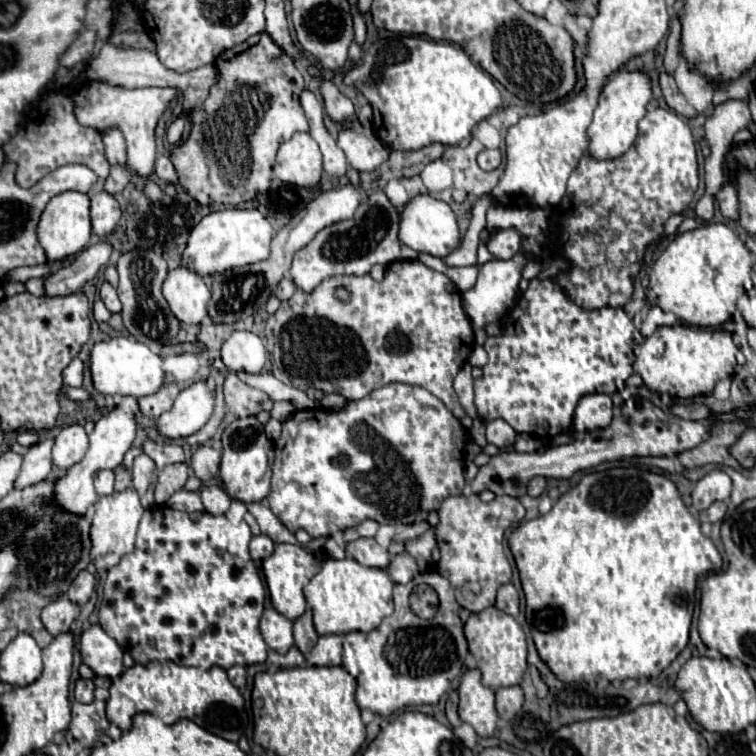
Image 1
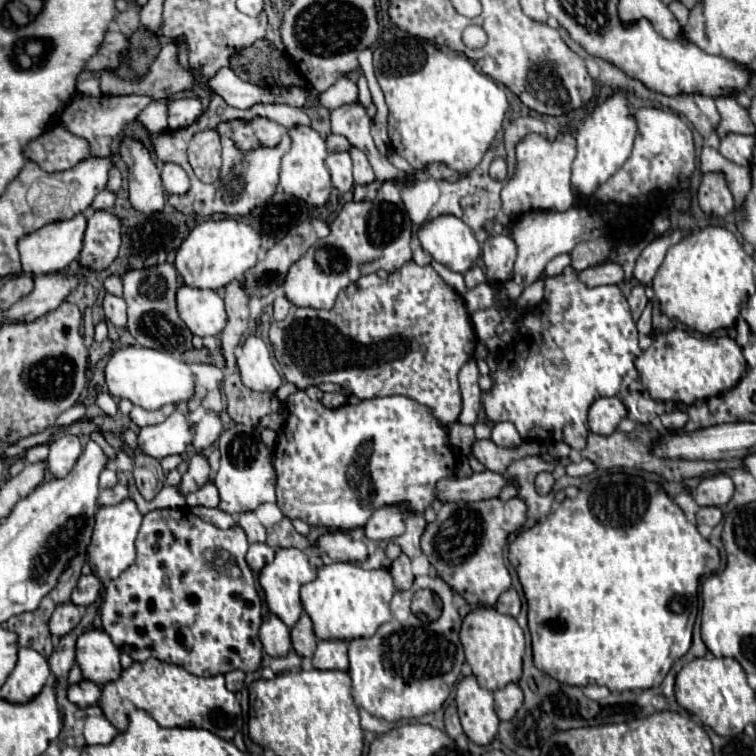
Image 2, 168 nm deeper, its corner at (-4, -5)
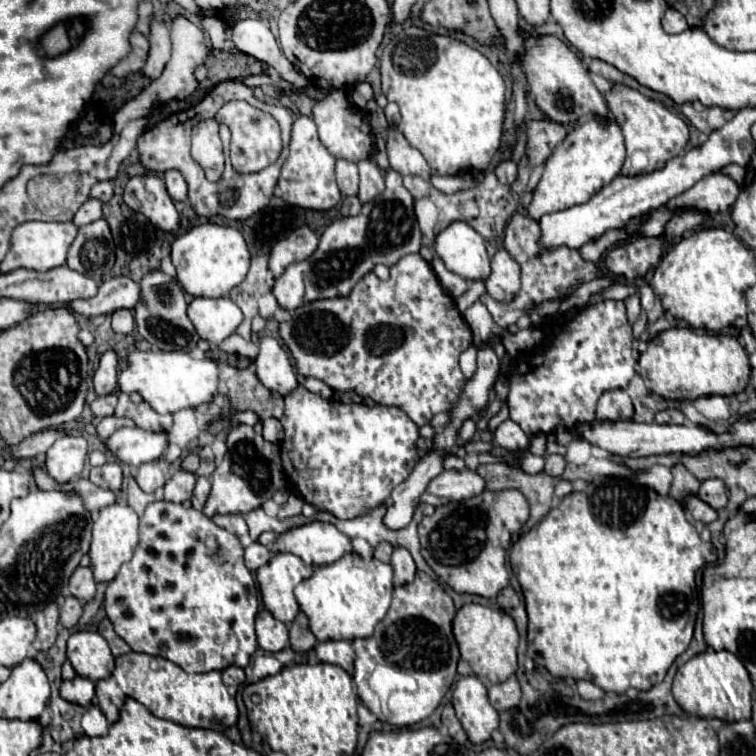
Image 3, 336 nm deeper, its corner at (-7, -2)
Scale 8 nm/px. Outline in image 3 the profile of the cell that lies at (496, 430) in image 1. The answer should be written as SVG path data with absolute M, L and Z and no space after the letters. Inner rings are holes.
M511 419L503 421L503 423L491 433L491 437L493 437L493 443L495 443L495 445L499 445L499 447L503 447L505 451L511 451L511 453L521 453L521 451L525 451L527 445L529 445L529 437L527 437L527 435L521 431L521 427L519 427L515 421L511 421Z

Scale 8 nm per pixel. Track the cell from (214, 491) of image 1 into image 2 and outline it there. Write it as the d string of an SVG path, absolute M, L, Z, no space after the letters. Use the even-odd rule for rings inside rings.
M206 482L202 488L186 496L186 506L206 506L206 508L216 508L218 506L218 490L214 488L212 482Z

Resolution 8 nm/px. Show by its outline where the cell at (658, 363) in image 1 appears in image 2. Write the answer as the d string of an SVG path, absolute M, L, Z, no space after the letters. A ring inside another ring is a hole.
M684 330L656 334L652 346L634 360L634 366L638 370L640 382L654 400L674 400L682 404L692 404L696 400L706 400L710 396L728 392L746 372L742 348L734 339L728 336L700 338Z

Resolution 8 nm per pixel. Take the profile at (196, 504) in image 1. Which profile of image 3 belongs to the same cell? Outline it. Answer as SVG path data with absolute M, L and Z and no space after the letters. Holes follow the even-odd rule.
M213 515L211 519L219 527L223 527L223 529L227 529L227 531L239 535L239 537L247 535L247 523L245 523L243 515Z

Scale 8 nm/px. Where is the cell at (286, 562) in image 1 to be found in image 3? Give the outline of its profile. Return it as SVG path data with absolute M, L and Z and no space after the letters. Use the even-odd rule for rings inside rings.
M277 553L269 565L257 569L257 583L261 591L263 605L287 625L297 617L299 603L293 589L313 573L313 567L303 563L301 557L293 553Z

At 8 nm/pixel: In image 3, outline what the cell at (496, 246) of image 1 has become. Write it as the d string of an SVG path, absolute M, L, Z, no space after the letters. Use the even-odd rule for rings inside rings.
M501 247L491 259L491 275L487 277L487 293L497 301L511 301L521 287L521 267Z

